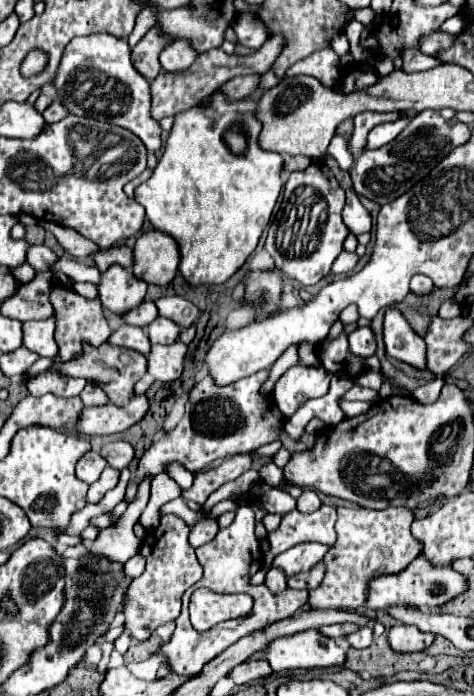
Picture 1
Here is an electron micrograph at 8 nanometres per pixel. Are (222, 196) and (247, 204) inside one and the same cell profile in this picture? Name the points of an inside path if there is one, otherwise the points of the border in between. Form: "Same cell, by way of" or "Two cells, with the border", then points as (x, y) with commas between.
Same cell, by way of (235, 194)

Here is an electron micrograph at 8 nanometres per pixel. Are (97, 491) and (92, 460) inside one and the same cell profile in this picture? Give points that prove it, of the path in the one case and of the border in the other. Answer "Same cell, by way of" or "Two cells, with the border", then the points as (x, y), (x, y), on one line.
Two cells, with the border (89, 485), (96, 482), (96, 480), (100, 478), (100, 474), (102, 474), (102, 472), (109, 465)

